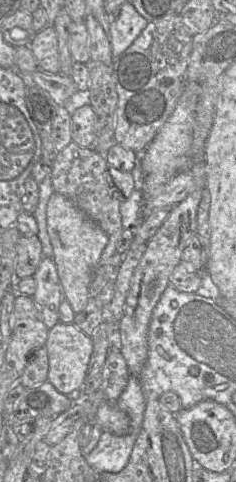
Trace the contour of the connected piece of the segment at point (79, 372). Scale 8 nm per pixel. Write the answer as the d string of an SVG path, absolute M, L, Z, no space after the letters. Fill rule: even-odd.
M58 322L48 333L45 348L48 353L48 378L55 389L66 396L73 396L82 387L93 352L91 337L84 334L73 323Z

